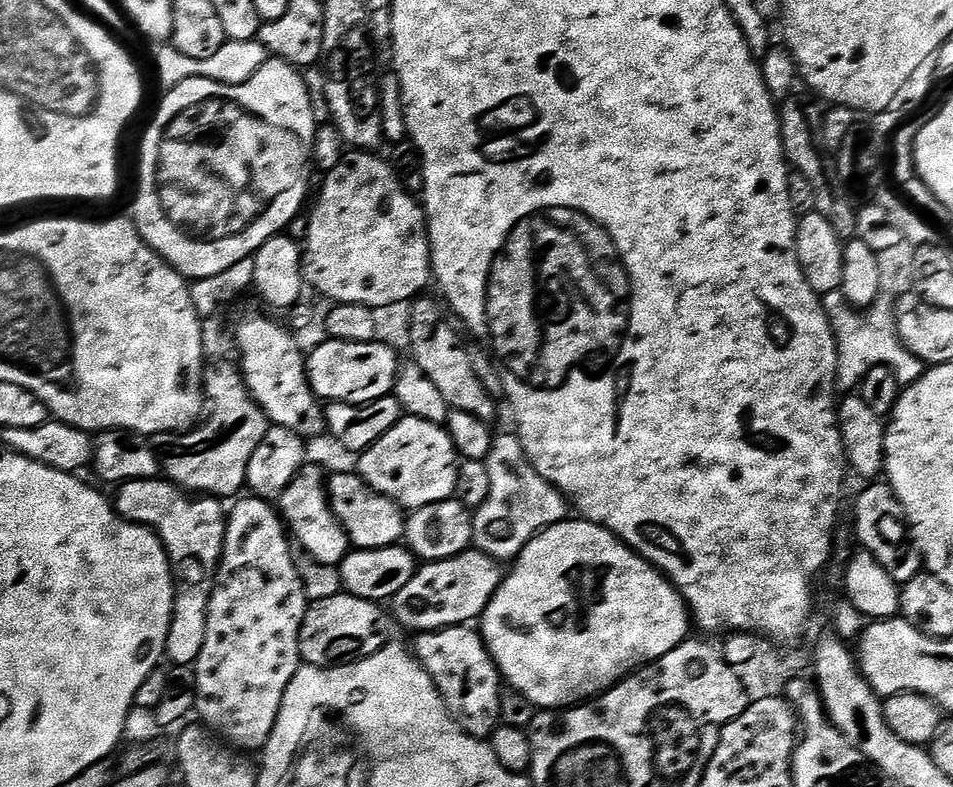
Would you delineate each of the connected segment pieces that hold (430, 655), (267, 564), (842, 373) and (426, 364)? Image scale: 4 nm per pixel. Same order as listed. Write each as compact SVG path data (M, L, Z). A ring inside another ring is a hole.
M472 626L440 628L436 632L422 632L415 637L416 661L430 674L434 686L444 699L448 713L466 734L491 737L502 724L500 718L500 690L502 677L492 661L488 647Z
M258 496L245 497L245 500L237 499L237 504L227 513L224 553L206 618L206 642L202 642L202 654L198 654L194 665L194 712L224 742L235 749L253 752L263 749L270 730L274 730L282 694L286 694L290 678L294 678L301 666L300 631L310 601L304 593L302 578L298 578L298 570L294 570L294 558L290 558L288 545L290 536L279 511Z
M839 289L823 293L821 300L835 334L835 346L838 350L835 389L839 393L848 394L855 391L861 378L876 365L889 368L902 386L913 384L926 371L924 363L906 350L897 336L897 324L893 314L895 305L891 299L878 299L863 313L847 305Z
M424 299L411 301L407 309L412 319L412 325L408 328L408 344L412 347L411 363L422 366L426 378L430 378L430 382L434 382L435 388L442 393L442 398L446 398L449 409L466 410L466 414L474 414L474 418L495 421L497 401L486 390L486 386L478 382L478 374L474 374L474 366L470 366L466 344L460 341L459 334L444 321L445 309L441 301Z

